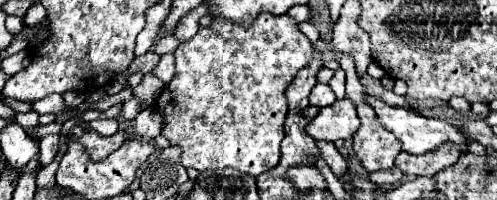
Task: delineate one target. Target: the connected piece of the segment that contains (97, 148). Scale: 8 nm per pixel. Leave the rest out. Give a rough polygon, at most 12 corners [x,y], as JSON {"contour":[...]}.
{"contour":[[90,129],[76,139],[92,161],[104,161],[126,141],[124,131],[102,137]]}

